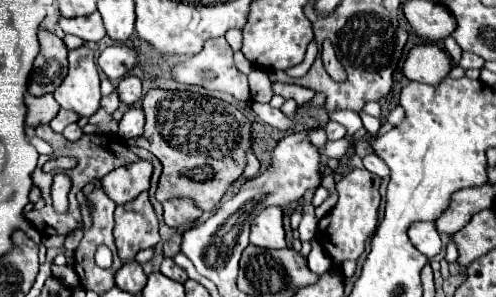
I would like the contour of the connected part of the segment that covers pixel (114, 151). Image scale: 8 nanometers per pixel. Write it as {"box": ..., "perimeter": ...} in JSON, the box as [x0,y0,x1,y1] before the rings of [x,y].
{"box":[36,125,140,197],"perimeter":[[[48,125],[36,127],[36,135],[38,135],[40,139],[44,139],[46,143],[52,145],[56,157],[64,155],[64,157],[74,157],[74,159],[78,159],[76,167],[68,171],[68,175],[72,177],[72,183],[74,183],[74,185],[72,185],[72,191],[70,191],[72,197],[74,197],[84,185],[94,183],[94,181],[100,181],[100,179],[102,179],[106,173],[110,173],[112,169],[116,169],[116,167],[120,167],[120,165],[124,165],[124,163],[134,163],[134,161],[140,159],[136,153],[132,153],[130,149],[126,149],[124,141],[118,139],[116,135],[102,135],[102,133],[82,135],[78,143],[72,143],[72,141],[68,141],[66,137],[62,137],[60,133],[54,133]]]}

